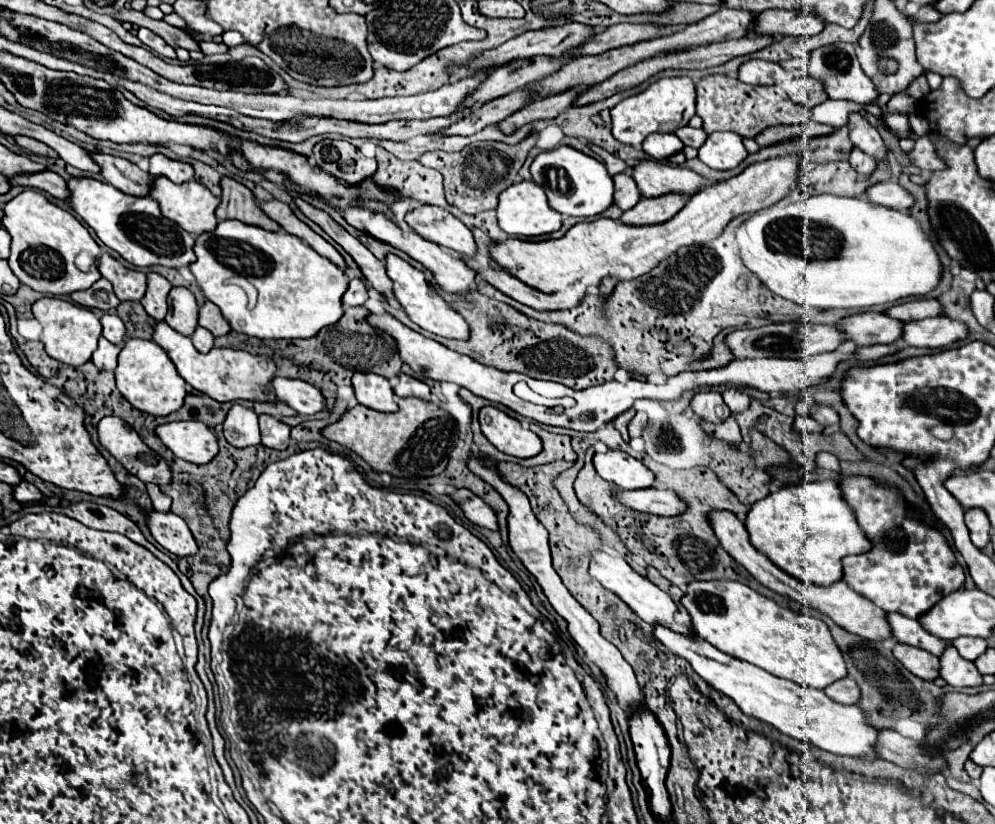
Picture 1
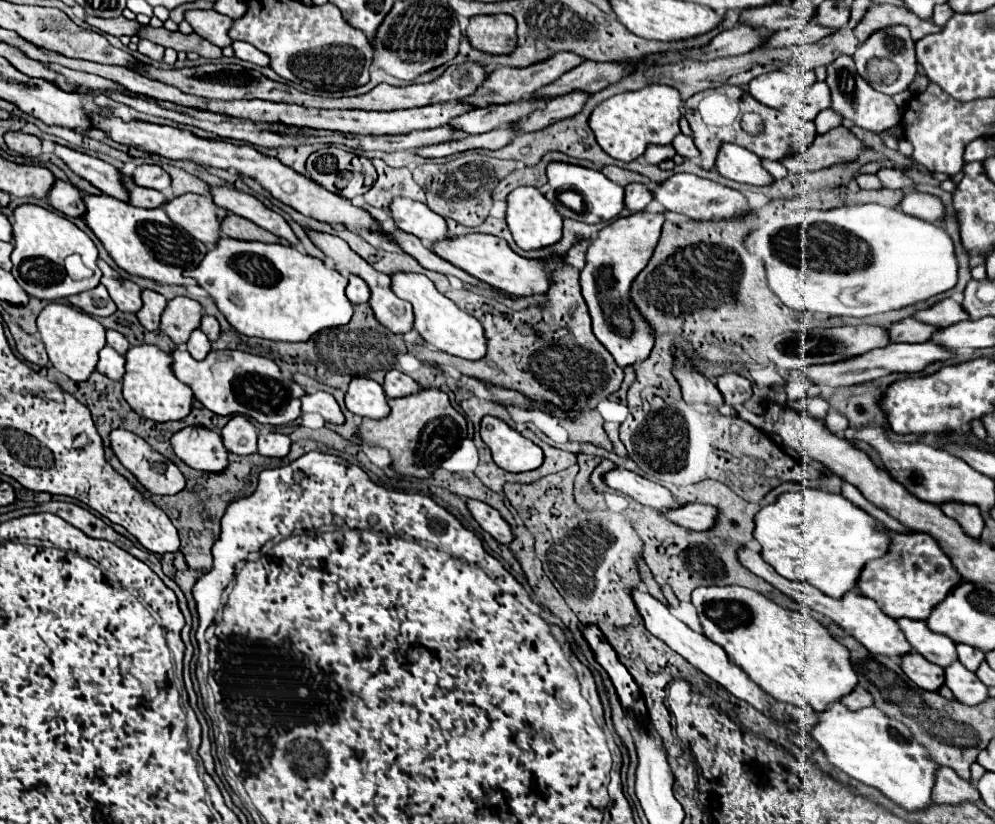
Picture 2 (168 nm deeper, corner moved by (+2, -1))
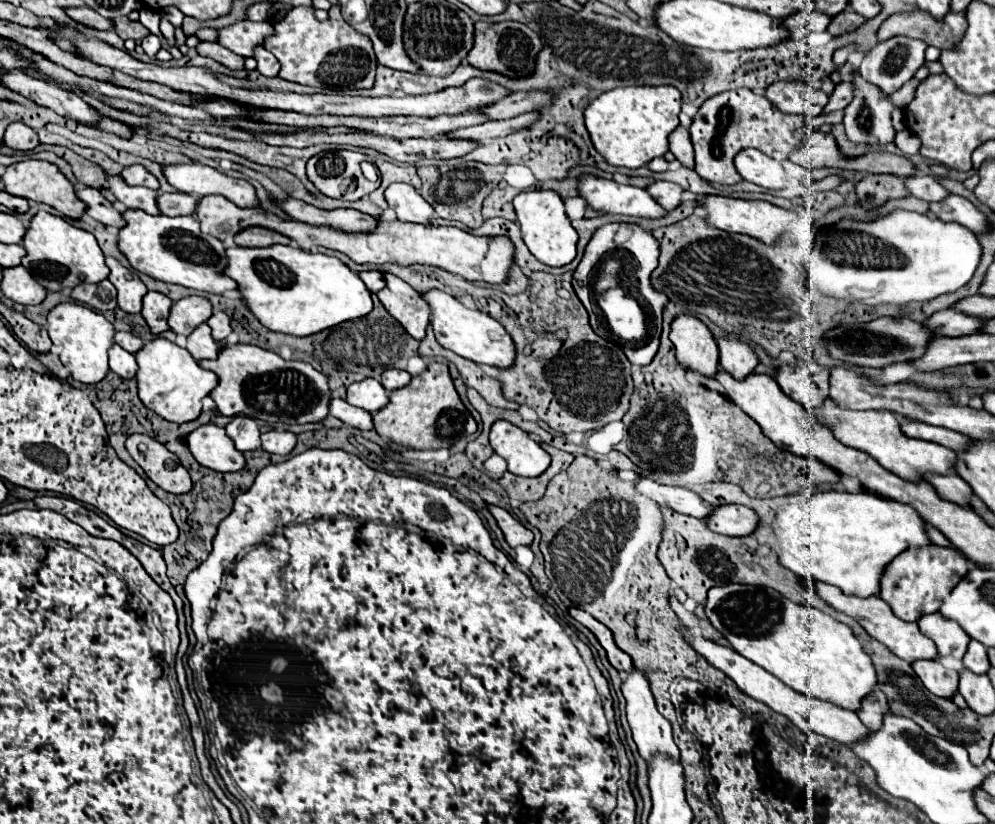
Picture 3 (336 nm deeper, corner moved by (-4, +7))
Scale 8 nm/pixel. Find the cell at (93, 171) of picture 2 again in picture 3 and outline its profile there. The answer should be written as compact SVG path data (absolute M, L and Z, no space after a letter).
M106 174L110 192L126 206L126 208L142 208L148 214L160 214L158 206L156 206L156 190L148 190L148 188L132 188L130 184L124 184L124 180L120 180L120 174Z

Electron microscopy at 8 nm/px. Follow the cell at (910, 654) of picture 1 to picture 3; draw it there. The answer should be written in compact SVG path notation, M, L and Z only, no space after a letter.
M916 660L912 668L922 684L936 696L952 698L952 694L958 690L958 672L944 668L936 660Z

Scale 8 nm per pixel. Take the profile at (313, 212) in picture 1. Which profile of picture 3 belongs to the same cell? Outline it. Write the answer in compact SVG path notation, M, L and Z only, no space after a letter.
M382 272L386 278L386 288L384 294L378 294L382 306L388 310L390 316L394 316L404 330L416 338L422 340L426 334L428 318L430 318L430 308L428 304L418 296L418 292L404 280L400 280L394 274Z

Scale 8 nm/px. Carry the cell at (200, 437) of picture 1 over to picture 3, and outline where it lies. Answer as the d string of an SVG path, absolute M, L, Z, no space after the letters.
M204 424L190 432L188 448L206 468L218 472L236 472L244 468L244 456L234 448L226 430L216 424Z

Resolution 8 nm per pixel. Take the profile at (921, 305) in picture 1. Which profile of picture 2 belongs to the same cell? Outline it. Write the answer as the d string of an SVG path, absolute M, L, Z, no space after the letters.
M946 298L938 304L934 304L932 308L926 308L926 310L920 310L918 314L914 314L914 318L918 320L926 320L928 324L938 324L938 328L946 328L946 326L952 326L956 322L962 322L962 320L968 320L970 316L966 314L966 310L956 304L952 298Z

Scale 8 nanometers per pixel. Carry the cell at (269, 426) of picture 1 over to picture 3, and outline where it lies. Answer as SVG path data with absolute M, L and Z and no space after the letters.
M268 430L262 434L262 448L272 454L290 454L296 446L296 434L288 430Z

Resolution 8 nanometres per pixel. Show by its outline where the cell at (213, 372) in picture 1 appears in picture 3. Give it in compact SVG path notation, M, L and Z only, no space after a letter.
M226 344L216 360L202 360L198 364L218 376L218 386L210 396L224 416L246 414L268 424L306 424L320 422L328 414L328 380L306 362L288 362L258 346Z

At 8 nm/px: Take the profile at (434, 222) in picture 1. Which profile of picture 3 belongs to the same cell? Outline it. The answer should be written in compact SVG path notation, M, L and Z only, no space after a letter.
M392 184L386 190L386 202L396 212L400 222L416 222L430 226L434 208L422 198L422 194L408 184Z

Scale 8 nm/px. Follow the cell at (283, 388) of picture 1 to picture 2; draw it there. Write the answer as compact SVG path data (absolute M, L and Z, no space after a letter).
M326 392L306 394L302 398L302 412L318 412L326 422L332 422L332 424L344 424L346 422L334 396L326 394Z

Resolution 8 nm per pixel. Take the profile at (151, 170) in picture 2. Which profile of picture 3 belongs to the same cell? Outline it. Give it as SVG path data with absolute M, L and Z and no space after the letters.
M134 164L134 166L128 166L122 170L122 178L132 184L132 186L146 186L146 188L152 188L152 190L160 190L160 184L156 180L156 176L152 176L144 166L140 164Z

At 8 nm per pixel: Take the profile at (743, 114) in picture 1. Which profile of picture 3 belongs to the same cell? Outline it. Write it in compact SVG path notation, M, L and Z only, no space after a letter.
M738 88L708 98L694 116L690 136L696 152L694 170L710 182L736 184L740 180L732 164L736 152L740 152L742 148L756 148L774 160L786 160L790 152L806 142L806 138L810 136L810 128L806 116L784 114L764 96L754 94L748 88Z

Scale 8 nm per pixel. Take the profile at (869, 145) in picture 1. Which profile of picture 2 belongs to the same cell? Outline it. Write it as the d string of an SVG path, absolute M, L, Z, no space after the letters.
M890 168L890 170L880 170L878 172L878 178L882 180L882 184L886 186L886 188L892 188L892 190L902 190L902 192L910 192L910 190L914 190L914 180L910 180L904 172L900 172L900 170L894 170L894 168Z

